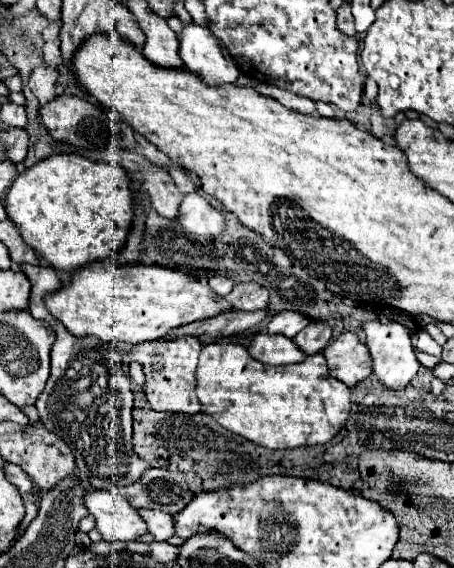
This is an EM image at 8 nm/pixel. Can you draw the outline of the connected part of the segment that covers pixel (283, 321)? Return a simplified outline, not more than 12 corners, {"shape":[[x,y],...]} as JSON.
{"shape":[[280,311],[268,323],[268,333],[294,337],[310,323],[300,313]]}

